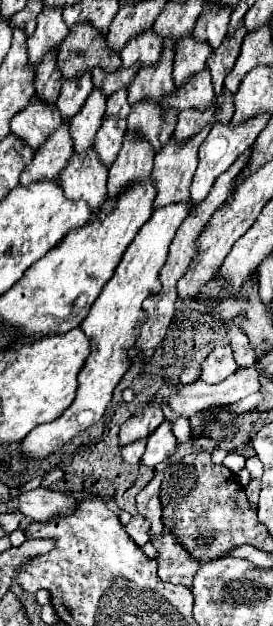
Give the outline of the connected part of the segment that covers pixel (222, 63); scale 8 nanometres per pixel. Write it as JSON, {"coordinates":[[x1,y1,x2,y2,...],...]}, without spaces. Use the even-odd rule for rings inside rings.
{"coordinates":[[240,25,230,39,224,39,222,45,212,51,210,59,206,61,206,67,210,69,213,89,216,95,221,94,223,90,224,80,226,75,232,71,234,63,236,63,236,57,240,53,244,37,246,37,246,29]]}

